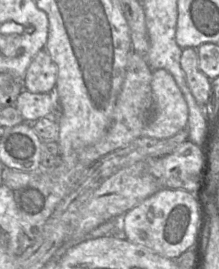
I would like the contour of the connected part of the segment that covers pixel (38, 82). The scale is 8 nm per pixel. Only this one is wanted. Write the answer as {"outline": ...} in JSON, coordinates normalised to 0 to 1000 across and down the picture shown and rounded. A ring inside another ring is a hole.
{"outline":[[[210,182],[183,186],[123,253],[105,320],[146,346],[247,342],[260,301],[260,242]]]}

